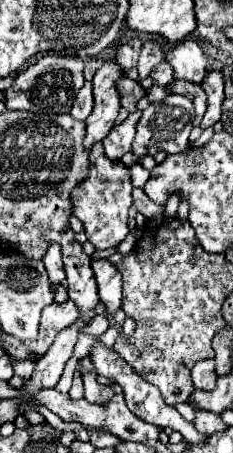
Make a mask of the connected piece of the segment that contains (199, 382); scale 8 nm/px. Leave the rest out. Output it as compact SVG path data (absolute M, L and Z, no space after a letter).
M205 359L195 363L195 367L191 369L191 377L195 383L195 389L203 389L203 391L211 391L215 387L217 375L215 375L215 363L213 359Z

